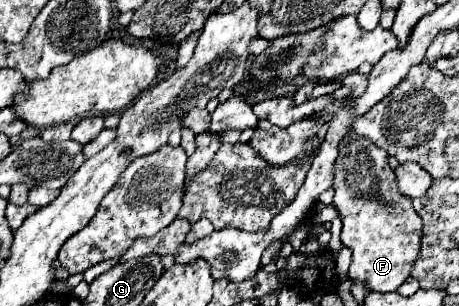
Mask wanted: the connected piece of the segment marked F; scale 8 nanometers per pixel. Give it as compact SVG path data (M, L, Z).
M348 138L340 144L334 174L334 208L342 218L340 240L352 250L348 280L368 290L398 290L410 276L420 254L424 234L422 218L416 214L412 200L400 194L396 176L388 166L384 150L366 138Z

